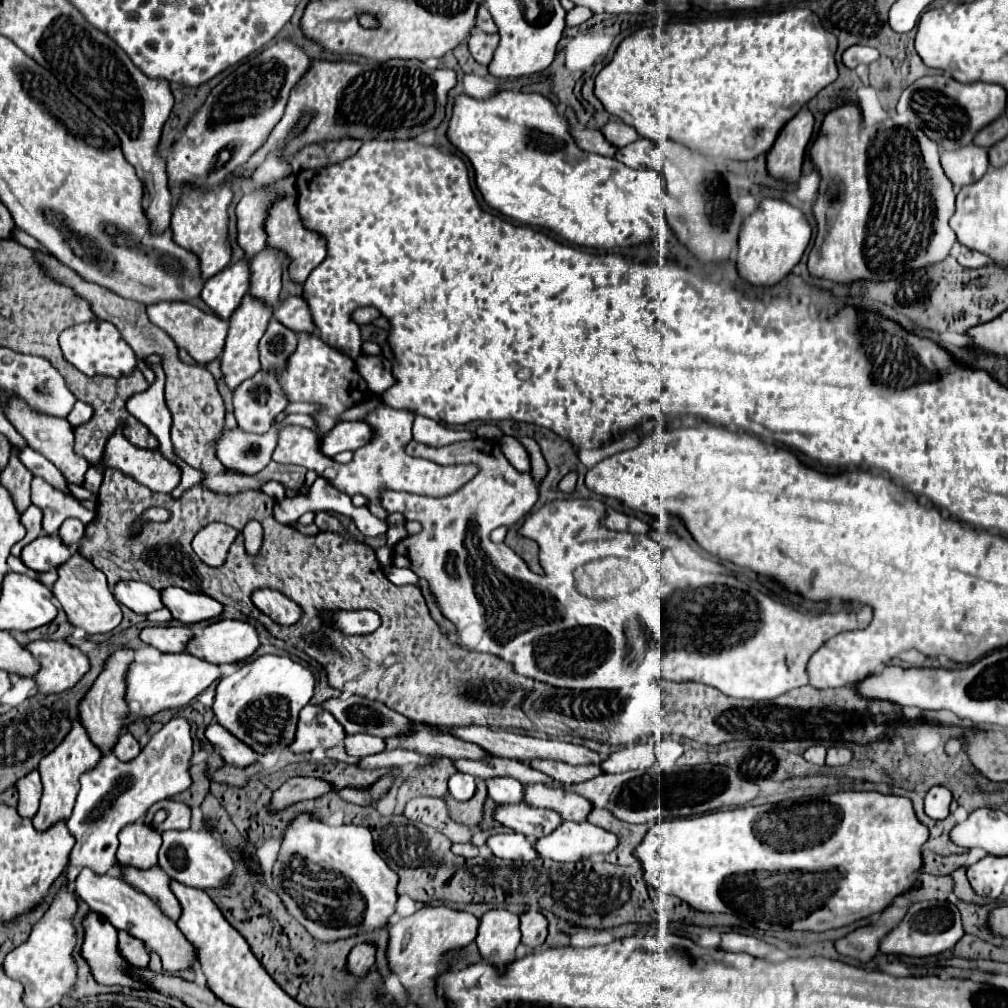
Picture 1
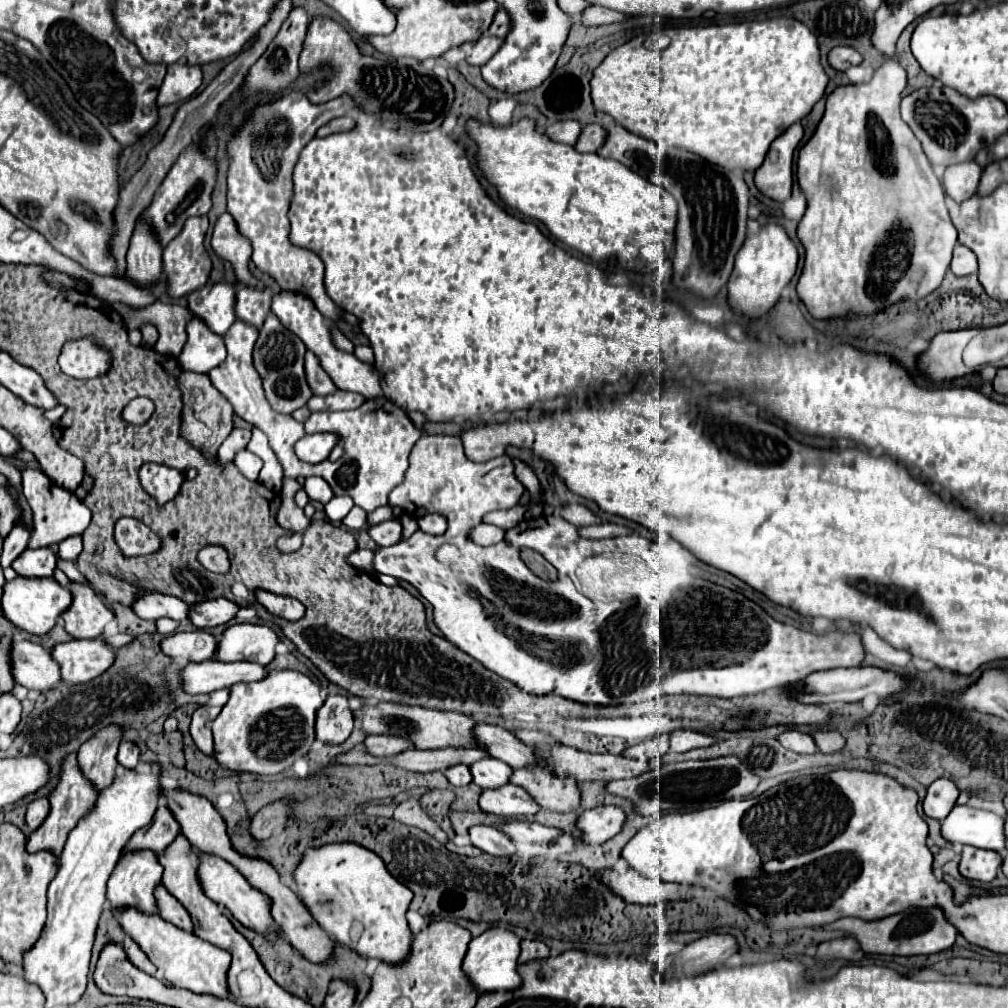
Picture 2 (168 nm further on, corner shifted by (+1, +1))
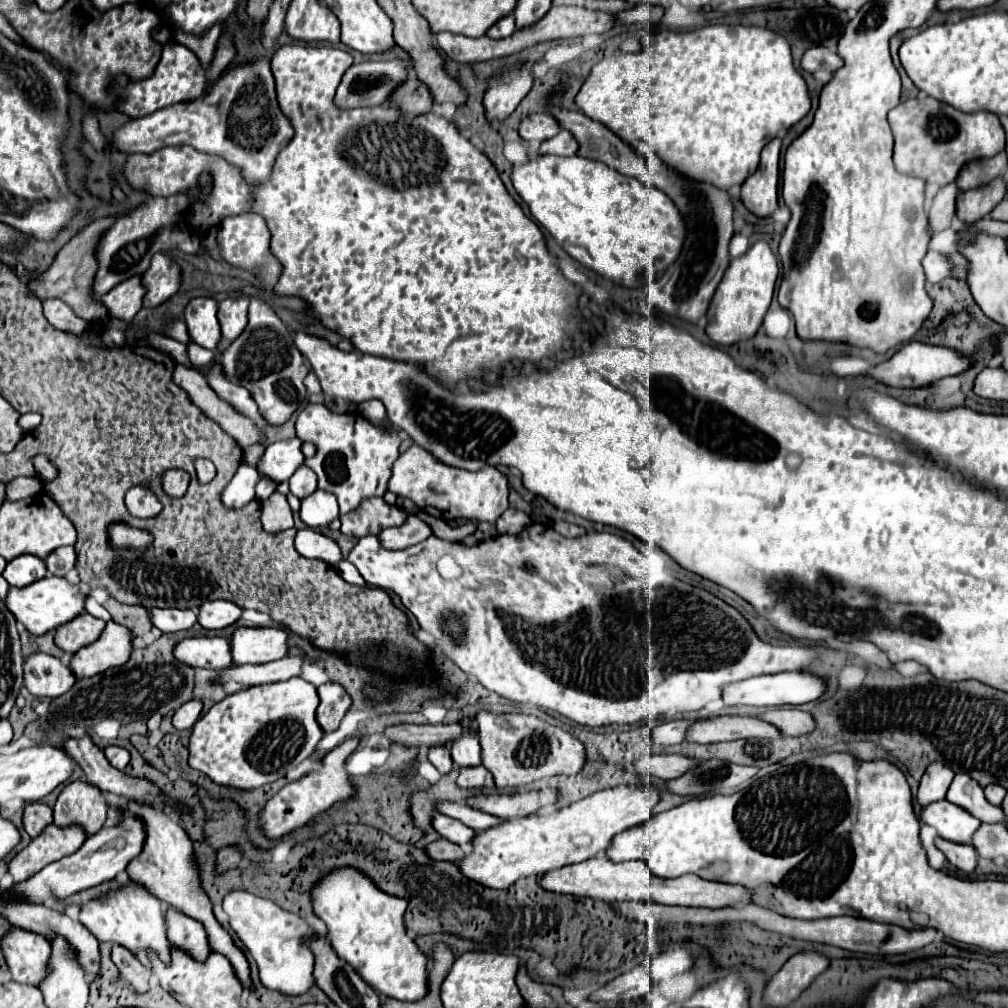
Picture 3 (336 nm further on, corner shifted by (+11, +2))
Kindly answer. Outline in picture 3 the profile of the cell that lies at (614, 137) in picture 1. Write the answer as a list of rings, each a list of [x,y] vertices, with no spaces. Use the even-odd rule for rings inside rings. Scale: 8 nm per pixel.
[[[560,130],[554,138],[540,144],[538,154],[556,154],[556,156],[572,156],[578,152],[578,142],[568,130]]]

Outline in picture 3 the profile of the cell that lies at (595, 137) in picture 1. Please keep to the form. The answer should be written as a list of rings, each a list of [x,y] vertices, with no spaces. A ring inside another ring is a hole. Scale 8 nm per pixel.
[[[532,114],[520,122],[518,132],[520,132],[520,138],[532,140],[529,142],[528,153],[535,156],[540,142],[550,140],[552,136],[556,136],[556,132],[560,132],[560,124],[552,114]]]

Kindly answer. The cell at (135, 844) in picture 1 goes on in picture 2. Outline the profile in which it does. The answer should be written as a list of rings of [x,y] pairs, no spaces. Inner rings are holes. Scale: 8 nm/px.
[[[126,853],[126,855],[122,855],[114,873],[108,879],[108,885],[106,885],[106,899],[110,901],[112,913],[134,907],[146,915],[156,915],[158,903],[154,897],[154,889],[160,885],[160,879],[162,879],[162,867],[158,865],[156,853]]]

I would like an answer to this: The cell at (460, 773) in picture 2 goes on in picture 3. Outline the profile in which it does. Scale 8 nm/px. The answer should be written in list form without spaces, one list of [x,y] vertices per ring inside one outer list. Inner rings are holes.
[[[434,746],[434,748],[430,748],[428,760],[436,766],[436,770],[440,774],[448,774],[452,770],[452,766],[454,766],[452,764],[452,756],[450,756],[450,752],[448,752],[446,746]]]

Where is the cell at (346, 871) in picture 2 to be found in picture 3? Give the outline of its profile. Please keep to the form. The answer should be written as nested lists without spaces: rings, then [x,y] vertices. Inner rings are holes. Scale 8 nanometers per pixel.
[[[334,868],[314,882],[310,890],[314,914],[324,920],[334,952],[346,960],[382,996],[414,1002],[428,992],[428,958],[406,936],[406,900],[380,892],[358,868]]]

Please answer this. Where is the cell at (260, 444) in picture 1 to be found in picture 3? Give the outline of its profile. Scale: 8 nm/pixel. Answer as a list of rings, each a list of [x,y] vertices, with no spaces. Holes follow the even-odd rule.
[[[240,464],[238,472],[234,474],[232,482],[226,486],[224,494],[222,494],[222,502],[230,508],[242,508],[244,504],[248,504],[250,500],[256,498],[254,488],[258,484],[260,476],[256,472],[256,468],[248,466],[248,464]]]

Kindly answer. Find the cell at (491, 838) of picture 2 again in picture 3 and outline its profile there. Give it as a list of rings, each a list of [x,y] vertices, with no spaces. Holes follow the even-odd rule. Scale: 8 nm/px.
[[[436,816],[432,820],[434,828],[442,834],[442,838],[454,842],[454,844],[470,844],[472,842],[472,836],[476,836],[476,832],[472,832],[472,828],[460,824],[458,820],[452,820],[450,816]]]

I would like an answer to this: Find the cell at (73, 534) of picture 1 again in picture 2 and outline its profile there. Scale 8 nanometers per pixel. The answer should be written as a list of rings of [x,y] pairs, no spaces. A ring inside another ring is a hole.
[[[68,537],[66,541],[62,541],[62,545],[58,549],[58,557],[64,561],[76,563],[80,551],[82,551],[82,539],[80,537]]]

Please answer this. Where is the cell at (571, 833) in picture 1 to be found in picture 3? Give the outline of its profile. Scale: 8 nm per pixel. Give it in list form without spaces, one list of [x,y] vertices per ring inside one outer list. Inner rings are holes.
[[[438,802],[436,804],[438,812],[440,814],[446,814],[446,816],[452,816],[456,820],[460,820],[462,824],[470,826],[472,830],[476,832],[484,832],[488,828],[494,828],[496,824],[502,824],[504,820],[500,820],[498,816],[492,816],[492,814],[486,814],[486,812],[480,812],[480,810],[474,810],[466,804],[456,804],[456,802]]]

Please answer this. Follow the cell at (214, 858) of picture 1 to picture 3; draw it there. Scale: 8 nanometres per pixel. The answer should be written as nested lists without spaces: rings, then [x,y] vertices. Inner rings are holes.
[[[230,890],[230,894],[224,896],[222,908],[228,914],[230,928],[238,934],[238,938],[256,960],[260,980],[266,988],[296,996],[306,992],[314,984],[314,956],[306,946],[302,946],[302,938],[312,936],[314,928],[310,928],[300,916],[286,912],[278,904],[244,890]]]

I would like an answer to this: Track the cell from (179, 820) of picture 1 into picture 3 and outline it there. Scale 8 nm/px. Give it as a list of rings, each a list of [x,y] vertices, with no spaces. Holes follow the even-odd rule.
[[[128,812],[120,826],[104,826],[100,832],[92,834],[72,856],[66,856],[66,858],[58,860],[56,864],[46,866],[42,872],[38,872],[36,876],[32,876],[26,882],[14,884],[12,892],[28,898],[32,902],[50,902],[56,896],[68,898],[86,888],[100,886],[104,882],[114,880],[116,876],[120,876],[126,870],[126,866],[142,852],[144,840],[146,840],[144,820],[140,820],[140,816]]]

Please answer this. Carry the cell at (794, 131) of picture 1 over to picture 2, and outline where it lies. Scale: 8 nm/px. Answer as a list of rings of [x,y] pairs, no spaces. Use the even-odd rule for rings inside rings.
[[[794,123],[778,139],[774,139],[766,155],[766,161],[756,171],[756,177],[754,177],[754,183],[762,195],[774,201],[780,201],[780,203],[790,197],[792,157],[794,157],[794,149],[798,147],[802,135],[804,135],[802,125]]]

